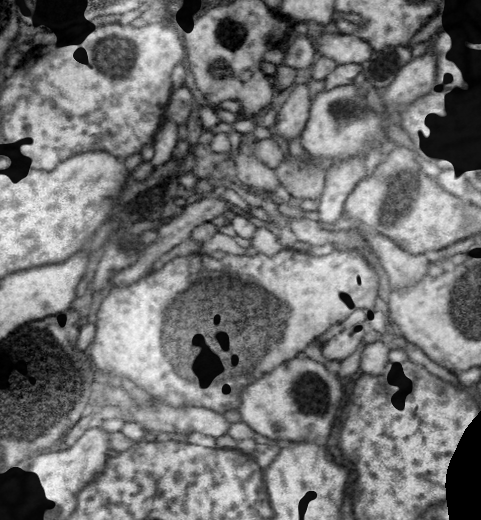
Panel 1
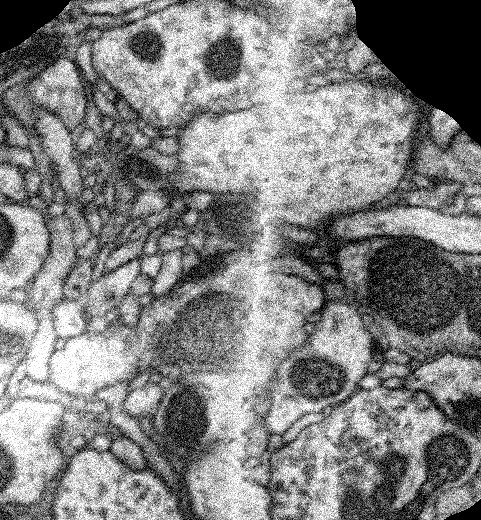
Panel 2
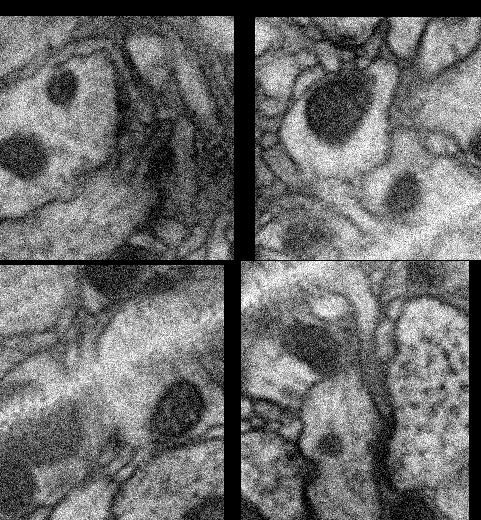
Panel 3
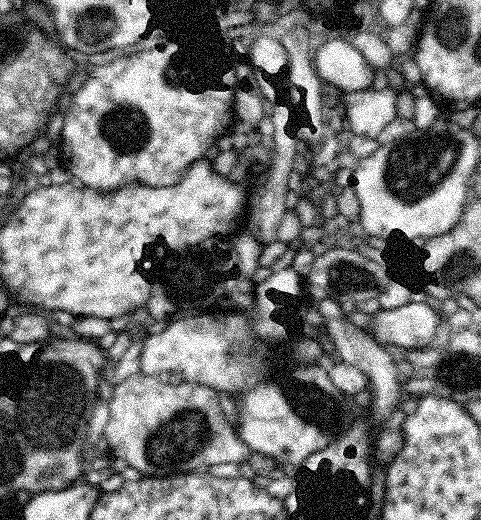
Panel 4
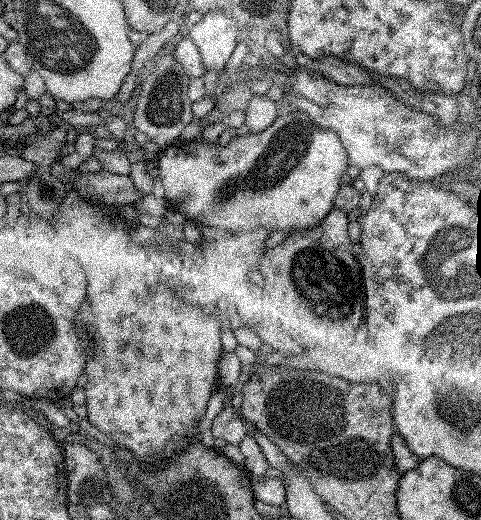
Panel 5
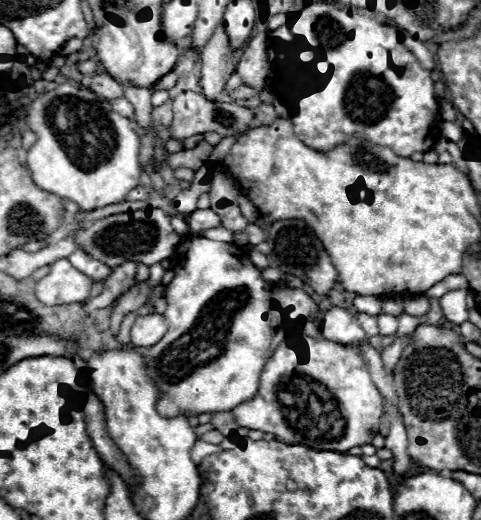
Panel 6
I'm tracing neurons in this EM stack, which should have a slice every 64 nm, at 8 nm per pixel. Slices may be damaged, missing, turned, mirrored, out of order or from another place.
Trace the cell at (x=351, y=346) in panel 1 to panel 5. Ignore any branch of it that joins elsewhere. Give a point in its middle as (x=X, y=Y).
(x=262, y=112)

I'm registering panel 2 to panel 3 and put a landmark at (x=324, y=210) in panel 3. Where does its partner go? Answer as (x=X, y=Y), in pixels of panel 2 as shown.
(x=64, y=299)

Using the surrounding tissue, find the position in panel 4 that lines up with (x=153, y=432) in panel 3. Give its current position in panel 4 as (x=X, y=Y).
(x=153, y=451)

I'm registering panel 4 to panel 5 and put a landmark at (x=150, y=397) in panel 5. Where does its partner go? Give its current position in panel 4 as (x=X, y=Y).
(x=62, y=250)

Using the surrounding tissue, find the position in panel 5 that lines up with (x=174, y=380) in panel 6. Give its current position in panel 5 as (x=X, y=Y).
(x=305, y=148)

